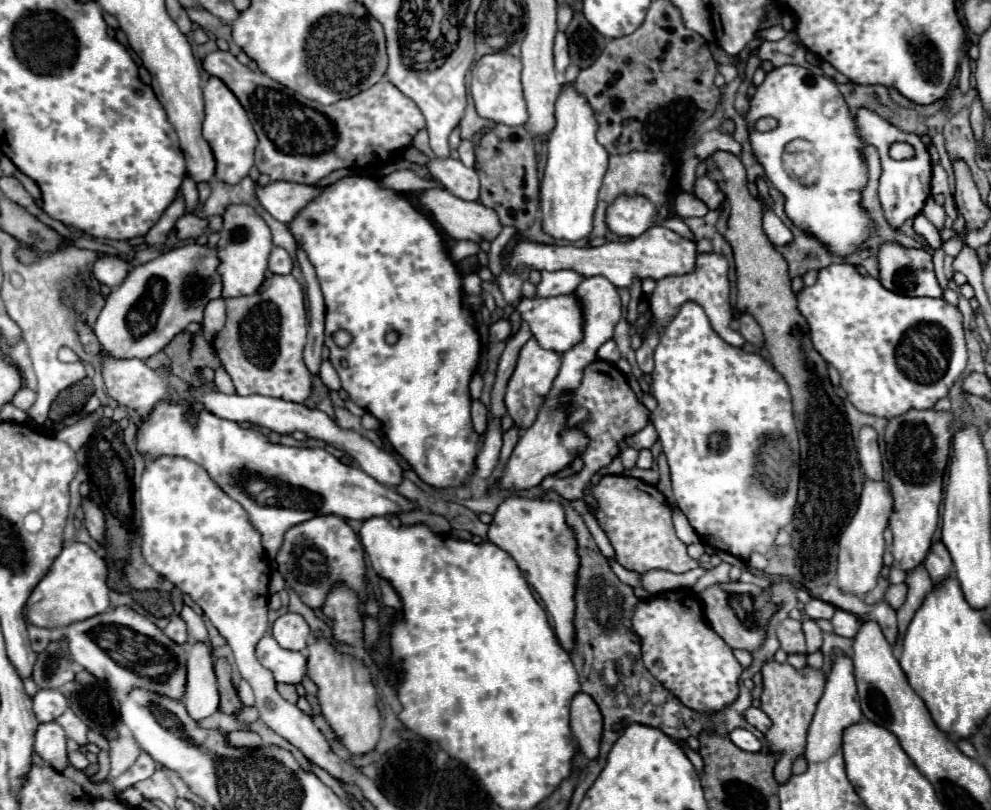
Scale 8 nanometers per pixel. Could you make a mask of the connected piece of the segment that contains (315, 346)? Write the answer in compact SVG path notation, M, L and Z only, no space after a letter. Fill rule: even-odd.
M296 249L296 259L302 277L306 281L306 299L308 299L308 337L306 337L302 357L308 371L318 373L322 363L322 347L324 347L324 297L314 267L302 249Z

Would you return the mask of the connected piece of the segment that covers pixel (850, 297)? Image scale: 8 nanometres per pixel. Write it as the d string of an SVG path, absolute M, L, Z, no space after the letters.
M828 265L818 271L812 287L798 293L798 309L806 317L812 343L816 351L838 369L840 385L844 387L852 405L876 417L898 417L910 409L932 409L934 403L946 397L952 383L966 367L966 339L962 327L962 313L944 297L904 297L882 287L870 275L860 275L854 265Z

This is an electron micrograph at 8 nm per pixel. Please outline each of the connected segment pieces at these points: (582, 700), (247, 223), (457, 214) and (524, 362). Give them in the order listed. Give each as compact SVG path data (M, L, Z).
M586 693L574 695L570 727L578 751L586 759L596 759L600 749L600 739L602 739L602 713L590 695Z
M232 205L224 213L224 227L220 231L218 241L220 251L220 277L224 283L222 297L242 297L252 295L266 279L268 269L268 257L272 251L272 235L268 225L246 205Z
M428 189L422 191L418 197L420 205L426 209L426 213L430 213L430 217L438 223L438 227L452 239L460 241L460 239L468 239L474 243L482 243L482 241L494 241L498 237L498 233L502 231L502 225L496 217L494 209L484 207L480 201L464 201L454 197L450 191L446 189Z
M530 337L528 343L520 349L520 361L516 363L516 369L506 389L506 409L518 427L528 429L534 423L538 415L538 407L544 403L544 397L550 393L550 387L558 375L558 369L560 369L558 355L554 351L544 349L534 337Z

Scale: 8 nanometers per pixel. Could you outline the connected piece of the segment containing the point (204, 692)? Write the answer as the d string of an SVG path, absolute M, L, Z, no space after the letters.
M198 641L196 645L188 645L186 667L188 667L188 683L184 705L190 717L200 721L212 715L218 709L220 701L212 647L202 641Z

